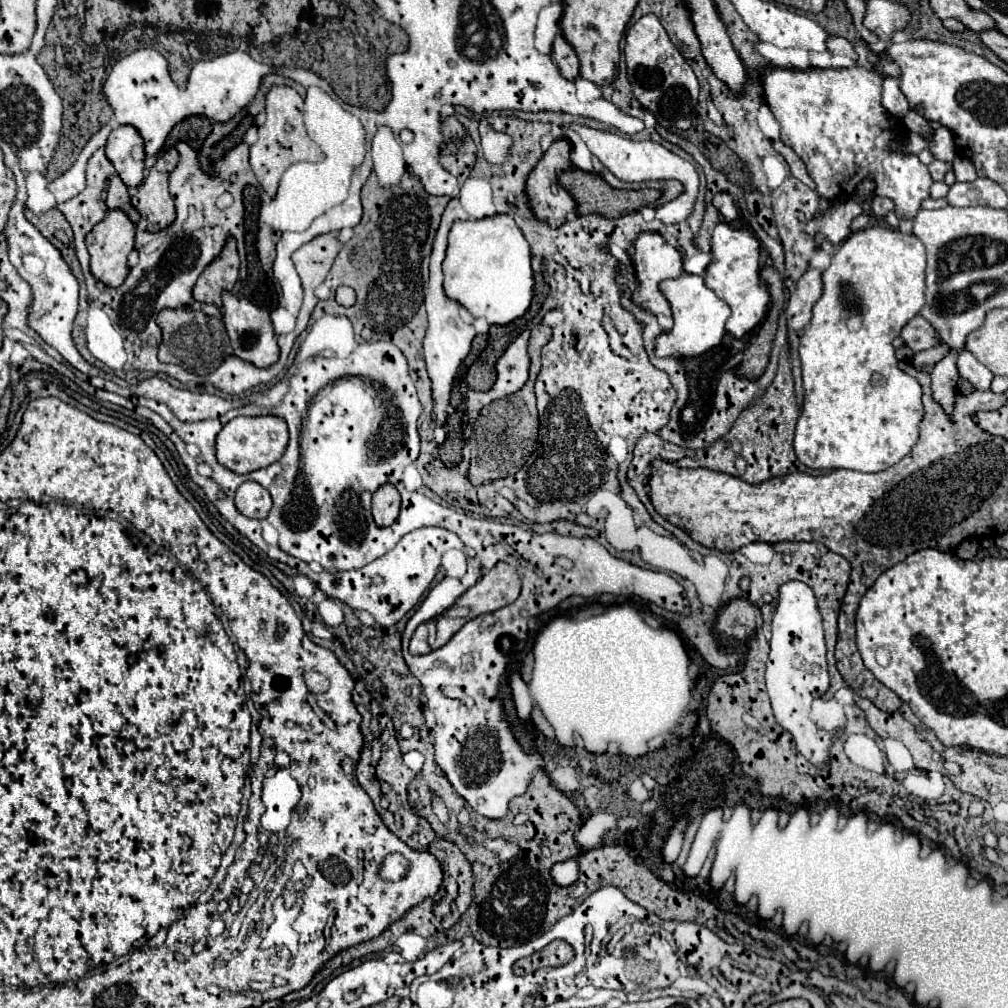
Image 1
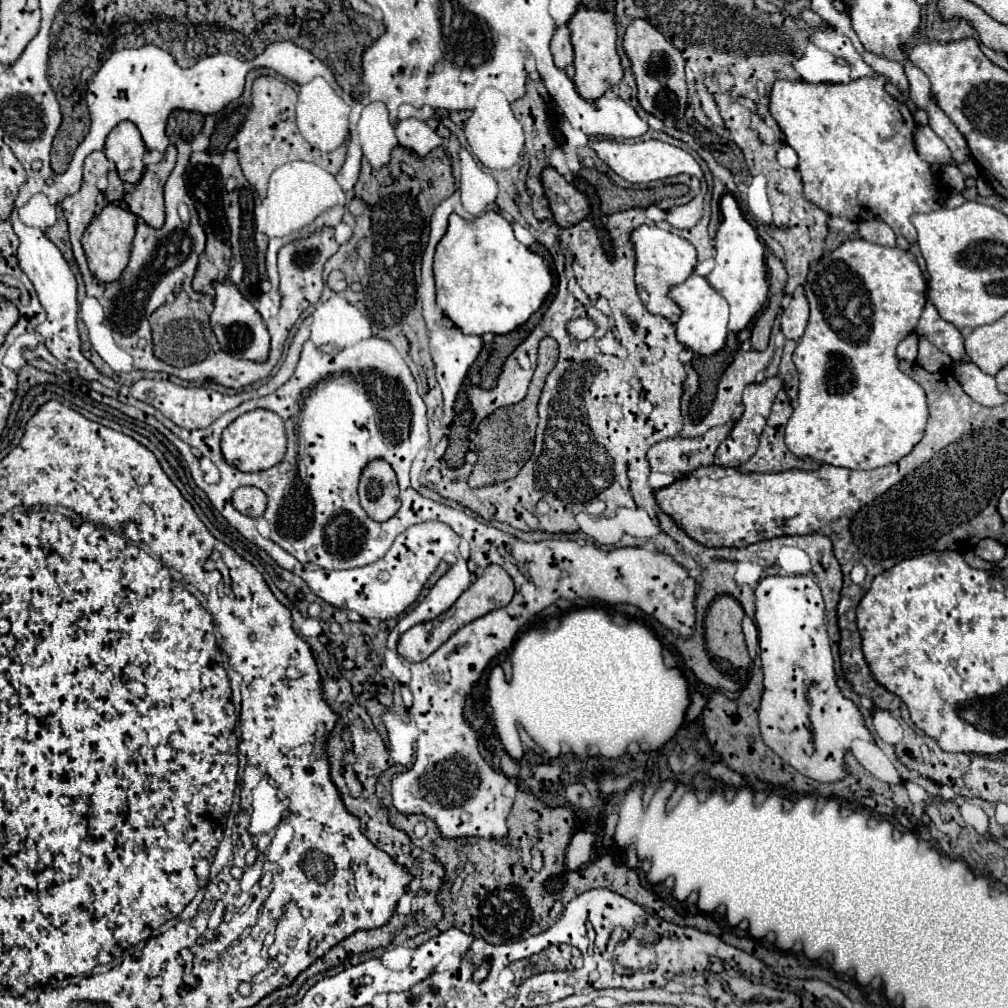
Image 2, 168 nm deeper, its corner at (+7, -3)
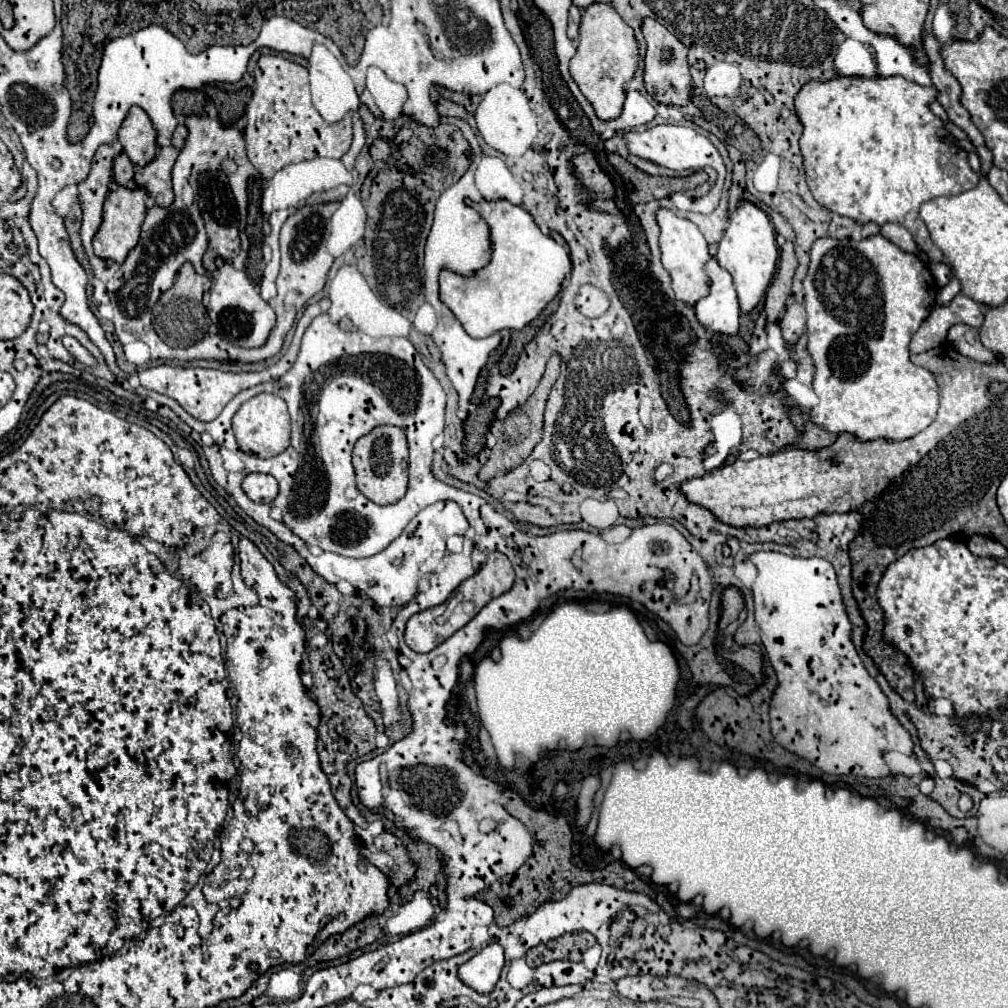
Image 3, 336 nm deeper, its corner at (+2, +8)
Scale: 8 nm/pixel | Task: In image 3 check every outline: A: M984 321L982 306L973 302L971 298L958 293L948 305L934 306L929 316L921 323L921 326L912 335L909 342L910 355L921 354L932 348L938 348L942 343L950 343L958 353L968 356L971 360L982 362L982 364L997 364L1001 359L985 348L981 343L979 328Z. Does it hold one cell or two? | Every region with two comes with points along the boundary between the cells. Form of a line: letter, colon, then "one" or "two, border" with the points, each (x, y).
A: two, border (978, 328), (961, 323), (954, 324), (946, 332), (946, 342)

